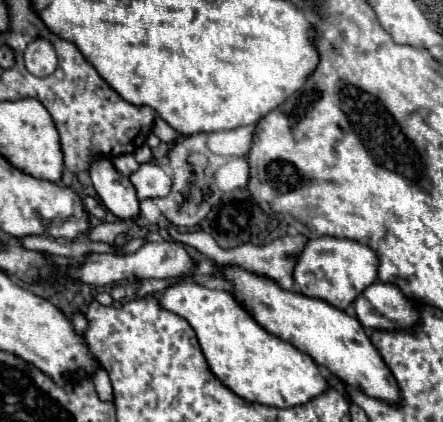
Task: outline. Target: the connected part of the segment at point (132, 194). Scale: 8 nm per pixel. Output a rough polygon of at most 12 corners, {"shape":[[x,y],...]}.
{"shape":[[108,158],[90,166],[104,206],[120,220],[140,216],[136,190]]}

